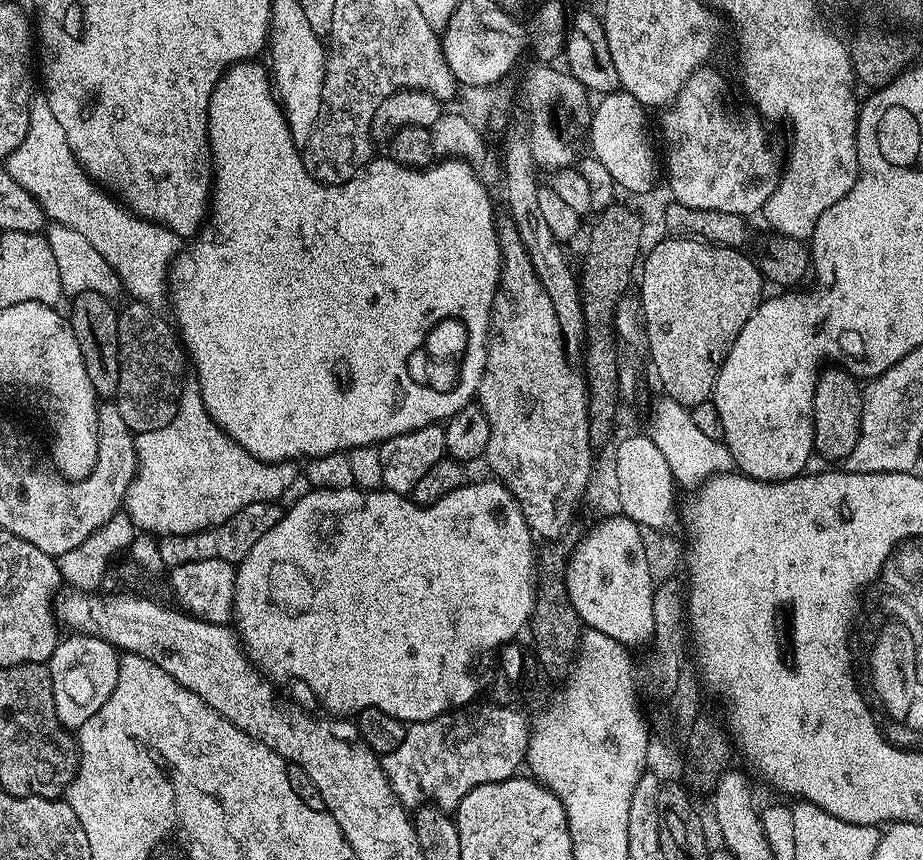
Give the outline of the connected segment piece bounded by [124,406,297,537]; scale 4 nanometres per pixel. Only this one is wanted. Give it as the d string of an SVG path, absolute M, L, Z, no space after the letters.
M177 410L173 421L160 432L136 436L136 477L130 482L125 496L125 515L137 531L154 532L156 536L188 535L228 521L248 505L279 501L284 491L296 480L297 465L292 462L267 464L254 454L242 450L218 425L202 428L207 410Z

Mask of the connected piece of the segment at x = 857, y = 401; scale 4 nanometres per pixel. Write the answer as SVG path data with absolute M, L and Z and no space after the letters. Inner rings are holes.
M828 366L817 375L814 402L812 403L812 425L814 426L815 455L824 460L842 462L858 446L864 393L862 384L855 376L839 366Z

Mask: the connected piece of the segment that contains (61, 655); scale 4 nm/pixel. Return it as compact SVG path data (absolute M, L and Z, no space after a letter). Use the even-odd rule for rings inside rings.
M68 634L57 644L47 663L54 686L54 706L58 710L58 722L69 730L78 730L86 718L94 718L102 710L102 702L116 690L120 656L117 649L98 636Z

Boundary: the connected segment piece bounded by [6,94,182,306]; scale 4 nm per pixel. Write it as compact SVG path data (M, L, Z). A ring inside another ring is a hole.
M33 95L28 106L28 133L6 157L6 167L14 182L42 206L51 223L70 226L70 230L82 234L82 238L87 238L90 246L110 262L123 291L129 292L133 301L144 301L151 306L160 306L163 300L165 303L170 292L172 265L182 251L181 237L175 236L164 224L133 214L94 183L76 160L74 150L70 150L66 130L58 126L58 118L54 118L54 110L50 110L43 95ZM143 248L148 249L140 252Z

